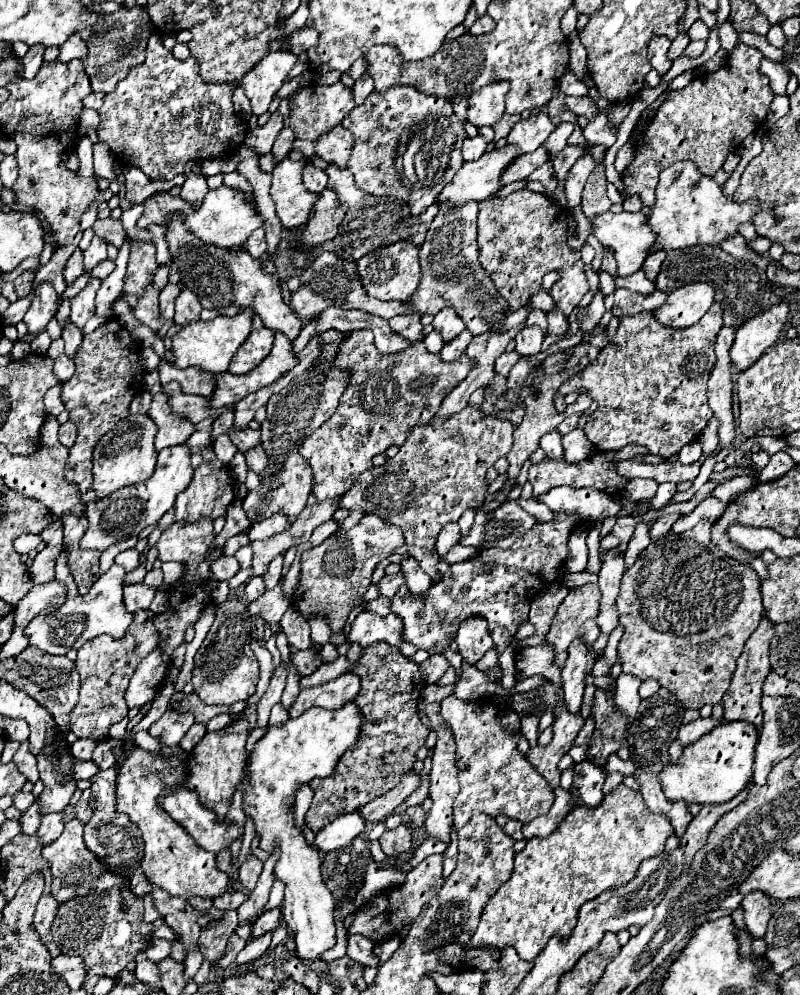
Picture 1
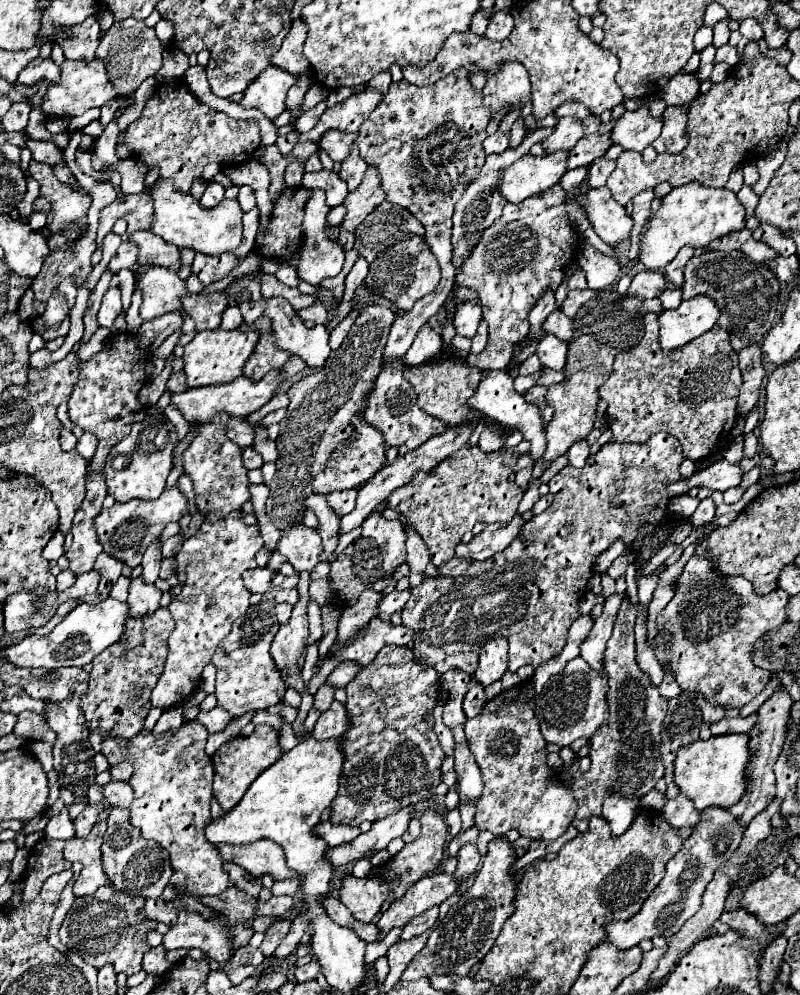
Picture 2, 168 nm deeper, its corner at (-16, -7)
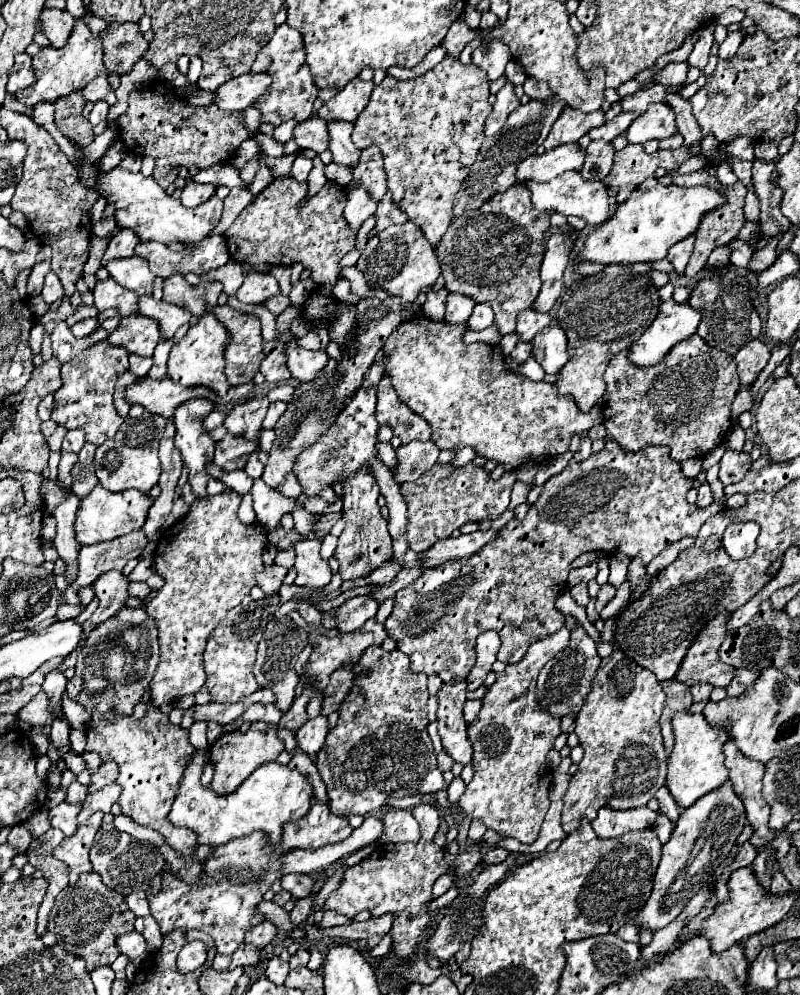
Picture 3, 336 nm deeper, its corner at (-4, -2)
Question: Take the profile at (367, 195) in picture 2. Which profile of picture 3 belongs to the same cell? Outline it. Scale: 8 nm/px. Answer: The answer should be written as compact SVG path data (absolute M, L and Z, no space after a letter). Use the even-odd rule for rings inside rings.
M368 146L362 150L358 166L352 170L352 180L346 190L364 186L374 202L380 202L386 194L386 172L382 168L382 154L376 146Z

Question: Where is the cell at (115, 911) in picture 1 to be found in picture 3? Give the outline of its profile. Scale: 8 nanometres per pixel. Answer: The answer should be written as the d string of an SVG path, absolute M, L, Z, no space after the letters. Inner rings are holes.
M88 872L80 874L78 882L74 886L66 886L54 900L54 908L50 912L50 924L48 930L56 936L58 944L80 958L84 958L88 970L94 970L104 964L112 964L120 950L116 946L116 938L122 934L128 934L134 930L136 916L126 906L124 896L120 896L116 890L108 888L100 874Z

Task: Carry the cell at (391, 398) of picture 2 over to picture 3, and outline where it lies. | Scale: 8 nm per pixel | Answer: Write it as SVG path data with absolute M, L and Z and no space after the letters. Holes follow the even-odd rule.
M388 376L380 380L376 396L378 396L378 402L376 402L378 424L388 424L394 436L400 436L402 444L430 438L428 422L424 422L424 418L420 418L404 402L400 402L396 390L392 390L392 382Z

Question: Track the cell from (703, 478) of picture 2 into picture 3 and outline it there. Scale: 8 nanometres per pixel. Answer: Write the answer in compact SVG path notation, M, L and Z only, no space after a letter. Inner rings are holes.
M726 450L722 460L720 460L720 470L718 470L718 478L722 484L734 484L740 482L744 478L744 474L748 472L752 460L746 452L734 452L734 450Z

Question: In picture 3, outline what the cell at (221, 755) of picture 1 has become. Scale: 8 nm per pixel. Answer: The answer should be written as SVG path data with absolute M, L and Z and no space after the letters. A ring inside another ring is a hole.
M252 722L250 730L244 734L240 730L226 732L210 746L210 752L208 752L210 764L214 766L214 778L210 788L220 796L234 792L258 766L276 760L276 756L282 750L284 750L284 744L276 736L276 724L270 724L270 722Z

